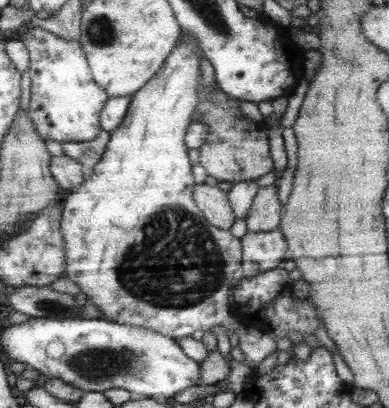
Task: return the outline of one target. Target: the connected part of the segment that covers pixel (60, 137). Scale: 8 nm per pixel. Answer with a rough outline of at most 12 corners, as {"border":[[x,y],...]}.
{"border":[[22,35],[42,139],[93,141],[109,101],[80,40]]}

